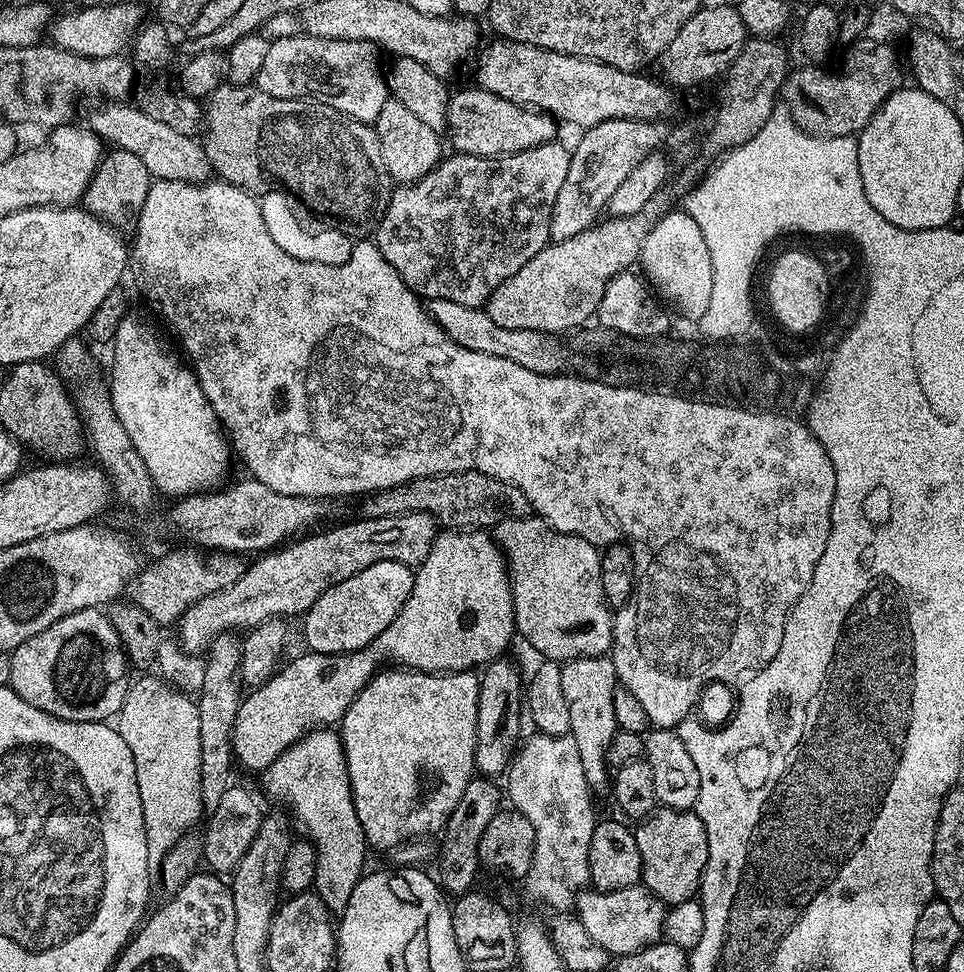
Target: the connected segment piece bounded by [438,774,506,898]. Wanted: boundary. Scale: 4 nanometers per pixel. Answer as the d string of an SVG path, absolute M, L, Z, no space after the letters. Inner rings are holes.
M479 774L473 775L472 781L466 786L462 798L458 798L458 806L450 814L448 823L442 829L444 836L444 849L439 849L440 876L438 883L449 897L459 898L466 892L473 891L476 875L482 872L480 862L480 839L486 834L486 826L490 826L490 818L502 811L506 796L495 779ZM452 895L452 896L451 896Z

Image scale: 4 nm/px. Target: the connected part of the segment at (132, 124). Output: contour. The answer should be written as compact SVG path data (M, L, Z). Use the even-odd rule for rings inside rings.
M100 102L89 114L87 127L112 148L121 148L137 156L153 180L203 184L213 175L212 164L204 153L204 145L195 135L178 134L165 123L150 118L140 106L131 108L130 105L128 102Z

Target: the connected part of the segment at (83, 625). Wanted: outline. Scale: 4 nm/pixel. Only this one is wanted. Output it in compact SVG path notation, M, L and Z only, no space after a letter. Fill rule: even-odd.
M83 608L54 622L54 626L46 626L42 634L26 638L26 642L12 649L10 655L10 686L22 699L30 702L30 706L54 718L70 722L99 724L119 717L130 687L130 661L124 653L124 644L120 640L118 630L114 630L114 626L100 608Z

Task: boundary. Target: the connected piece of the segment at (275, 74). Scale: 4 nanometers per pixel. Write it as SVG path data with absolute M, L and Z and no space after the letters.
M274 40L270 43L270 54L266 54L266 62L262 62L262 70L258 70L254 84L274 98L321 100L352 120L374 122L378 114L382 114L382 106L390 99L388 82L382 68L380 72L380 56L381 49L365 40Z

